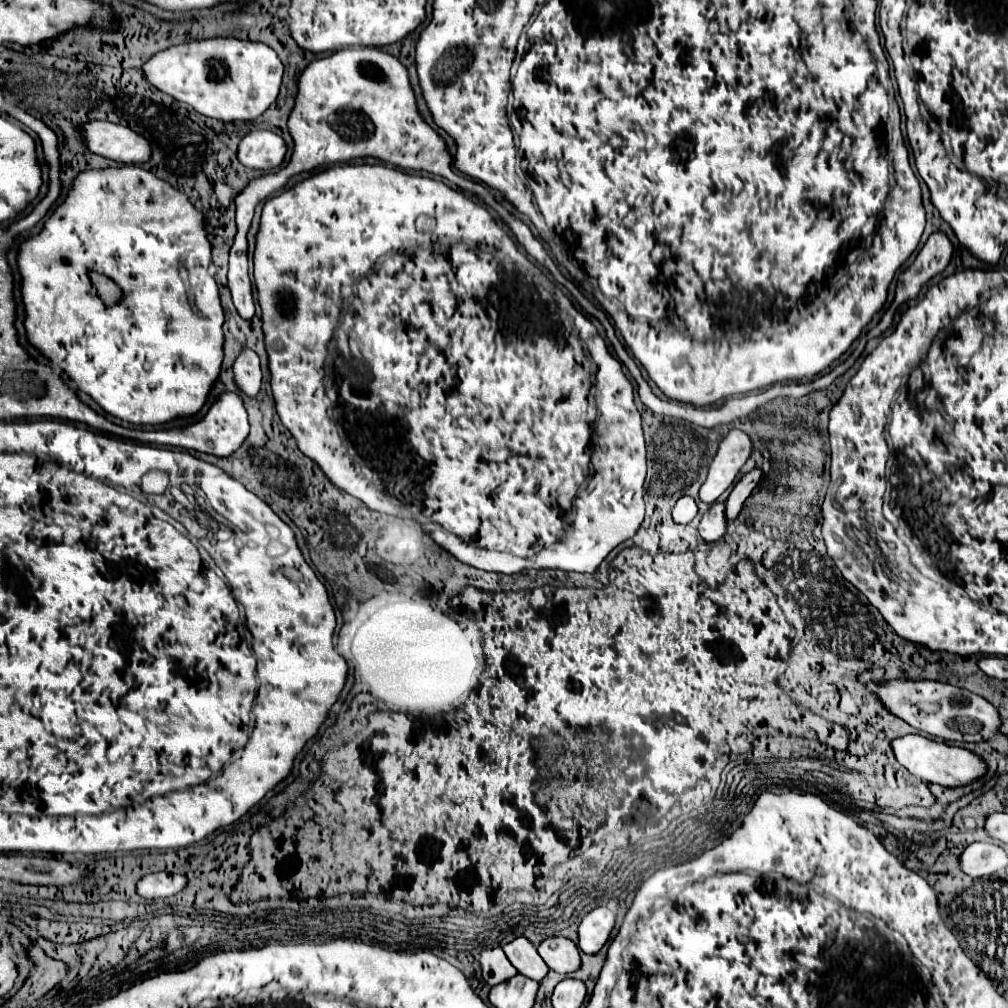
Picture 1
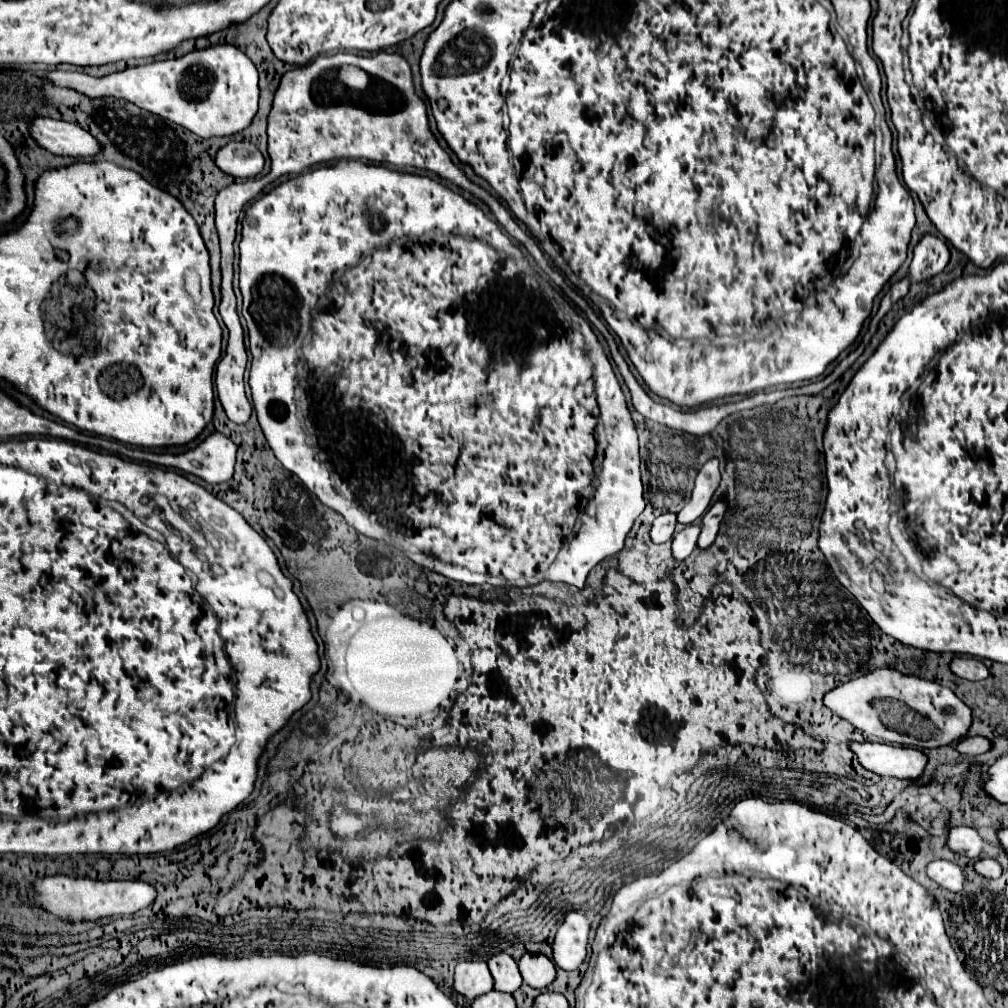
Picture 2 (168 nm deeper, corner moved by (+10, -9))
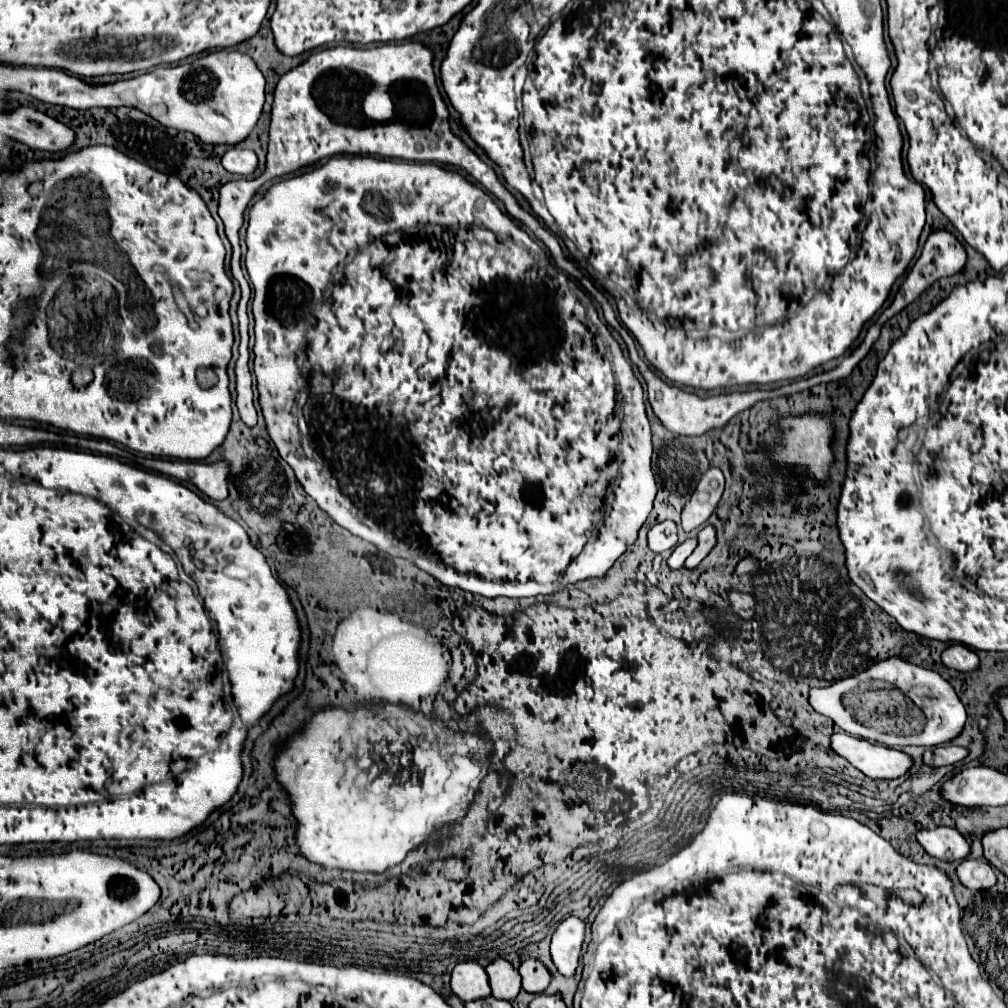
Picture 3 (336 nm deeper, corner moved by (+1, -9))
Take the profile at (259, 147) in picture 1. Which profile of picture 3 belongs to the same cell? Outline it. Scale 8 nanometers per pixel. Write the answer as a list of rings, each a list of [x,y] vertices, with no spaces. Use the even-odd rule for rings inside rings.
[[[230,148],[224,156],[222,156],[222,166],[232,172],[232,174],[242,174],[242,176],[250,176],[254,174],[256,166],[258,166],[258,158],[252,150],[240,150],[240,148]]]

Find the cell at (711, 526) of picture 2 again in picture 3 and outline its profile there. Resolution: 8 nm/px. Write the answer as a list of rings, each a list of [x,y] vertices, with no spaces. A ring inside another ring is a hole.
[[[704,526],[704,528],[698,532],[698,546],[696,546],[696,550],[686,558],[684,566],[686,566],[688,570],[696,568],[696,566],[708,556],[708,552],[714,548],[714,544],[716,544],[716,530],[714,530],[712,526]]]

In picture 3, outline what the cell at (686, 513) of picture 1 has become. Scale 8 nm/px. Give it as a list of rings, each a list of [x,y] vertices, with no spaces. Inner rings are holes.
[[[664,520],[660,524],[654,524],[648,530],[648,548],[652,552],[666,552],[672,550],[678,544],[678,536],[676,536],[678,528],[672,520]]]

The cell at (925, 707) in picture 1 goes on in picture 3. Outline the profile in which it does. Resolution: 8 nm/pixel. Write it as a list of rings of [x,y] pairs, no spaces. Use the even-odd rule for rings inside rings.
[[[888,658],[864,672],[838,680],[828,688],[812,688],[810,706],[830,718],[850,736],[880,742],[888,748],[940,746],[954,740],[966,722],[966,710],[954,688],[932,670],[910,664],[902,658]]]

